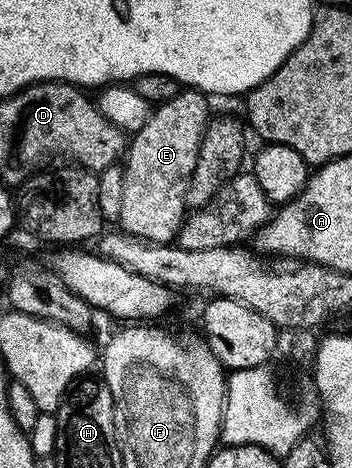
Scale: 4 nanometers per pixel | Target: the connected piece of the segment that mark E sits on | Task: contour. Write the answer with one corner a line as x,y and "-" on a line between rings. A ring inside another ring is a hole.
192,89
178,90
175,97
171,97
165,103
156,104
150,110
149,119
132,136
128,144
129,156
126,157
125,163
123,159
125,185
119,227
126,235
134,235
149,243
173,243
180,236
187,218
185,194
191,185
192,174
195,173
196,159
199,157
206,128
210,126
210,118
208,98
202,92

